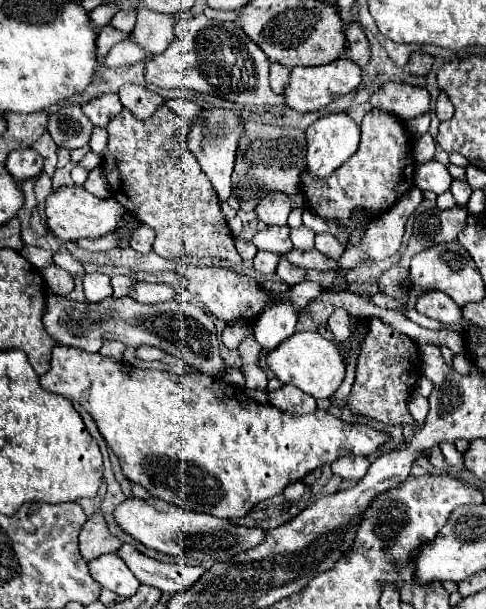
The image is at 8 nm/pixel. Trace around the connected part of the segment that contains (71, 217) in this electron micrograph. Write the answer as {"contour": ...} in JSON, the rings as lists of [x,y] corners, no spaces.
{"contour":[[[58,187],[46,199],[46,225],[52,235],[62,241],[78,241],[82,237],[102,237],[116,229],[118,219],[126,213],[116,199],[98,199],[82,187]]]}

